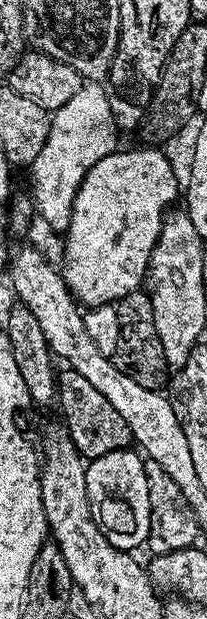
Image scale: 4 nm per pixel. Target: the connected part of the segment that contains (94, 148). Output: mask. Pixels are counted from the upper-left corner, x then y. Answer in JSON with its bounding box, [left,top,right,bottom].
[29,83,116,230]

